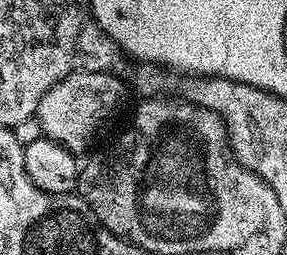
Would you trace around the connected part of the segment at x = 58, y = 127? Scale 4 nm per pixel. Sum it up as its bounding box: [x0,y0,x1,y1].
[37,72,123,155]

